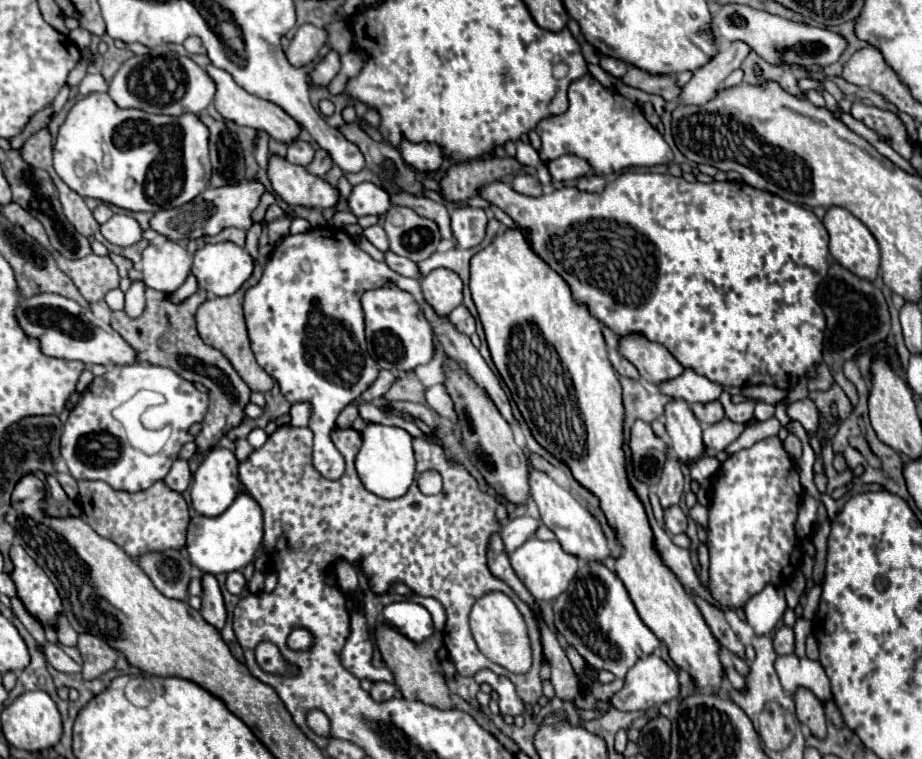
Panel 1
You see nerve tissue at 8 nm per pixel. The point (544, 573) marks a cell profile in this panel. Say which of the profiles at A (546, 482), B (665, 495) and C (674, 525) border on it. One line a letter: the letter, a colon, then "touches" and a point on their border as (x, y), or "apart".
A: touches (566, 550)
B: apart
C: apart

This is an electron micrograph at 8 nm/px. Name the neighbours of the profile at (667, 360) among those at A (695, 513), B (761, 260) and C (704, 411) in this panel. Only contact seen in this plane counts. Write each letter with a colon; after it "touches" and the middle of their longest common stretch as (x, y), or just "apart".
A: apart
B: touches (657, 343)
C: apart

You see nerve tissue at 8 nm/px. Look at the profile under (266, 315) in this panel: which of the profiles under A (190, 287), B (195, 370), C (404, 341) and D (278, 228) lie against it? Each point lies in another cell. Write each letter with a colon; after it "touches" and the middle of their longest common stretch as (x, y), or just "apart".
A: apart
B: apart
C: touches (364, 325)
D: touches (282, 241)

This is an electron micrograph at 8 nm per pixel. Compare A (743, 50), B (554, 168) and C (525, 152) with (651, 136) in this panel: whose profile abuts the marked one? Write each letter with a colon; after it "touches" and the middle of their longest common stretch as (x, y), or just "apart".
A: apart
B: touches (575, 155)
C: touches (540, 158)

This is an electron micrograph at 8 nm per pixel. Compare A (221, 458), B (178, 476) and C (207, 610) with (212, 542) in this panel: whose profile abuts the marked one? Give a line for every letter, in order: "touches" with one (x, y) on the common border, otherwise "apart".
A: touches (220, 513)
B: apart
C: touches (208, 572)

